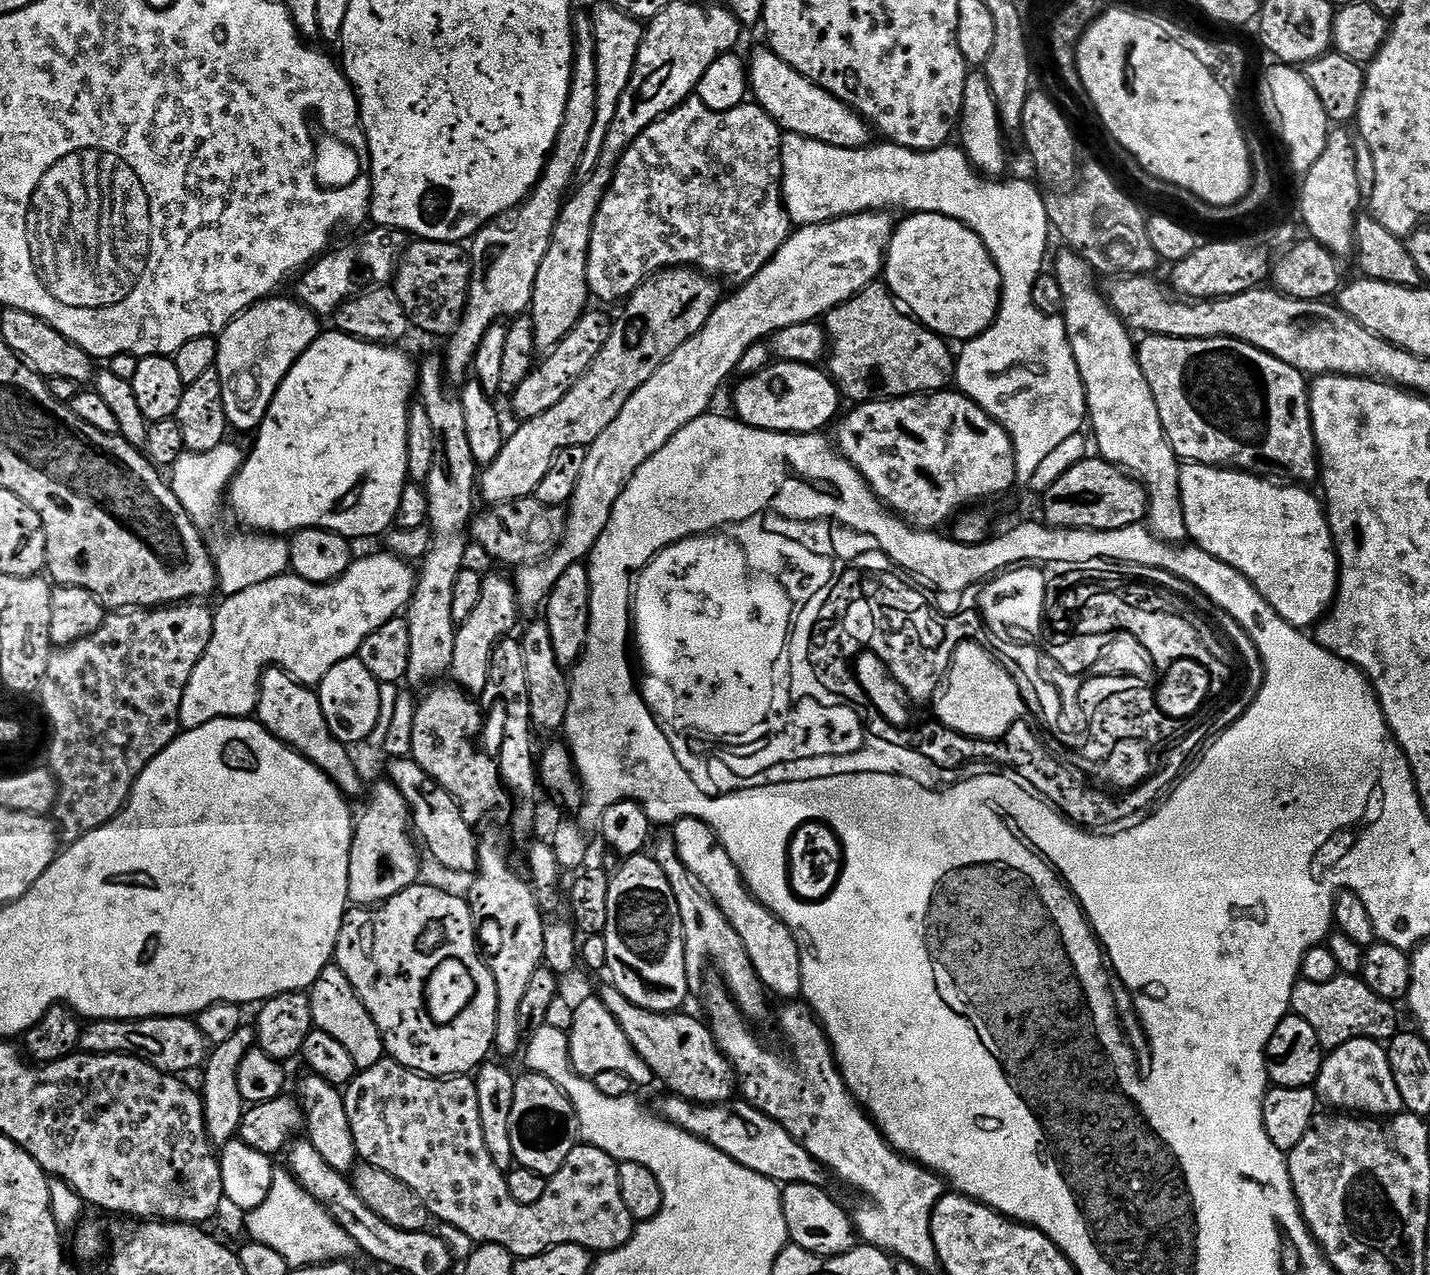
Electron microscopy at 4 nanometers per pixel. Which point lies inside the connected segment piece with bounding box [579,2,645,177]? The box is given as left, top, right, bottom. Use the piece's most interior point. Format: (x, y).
(618, 36)

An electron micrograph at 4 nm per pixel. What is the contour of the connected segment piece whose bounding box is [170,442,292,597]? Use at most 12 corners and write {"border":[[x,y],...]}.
{"border":[[185,450],[170,469],[225,597],[285,575],[287,539],[220,525],[245,453]]}

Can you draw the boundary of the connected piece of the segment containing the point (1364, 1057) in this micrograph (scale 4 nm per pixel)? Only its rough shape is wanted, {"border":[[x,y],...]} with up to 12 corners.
{"border":[[1331,1049],[1314,1085],[1329,1109],[1368,1118],[1404,1112],[1388,1049]]}

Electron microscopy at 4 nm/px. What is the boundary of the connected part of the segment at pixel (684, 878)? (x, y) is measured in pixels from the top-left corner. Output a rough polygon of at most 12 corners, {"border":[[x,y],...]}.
{"border":[[671,834],[655,837],[686,946],[689,993],[717,964],[743,1016],[766,1019],[770,993],[730,918],[686,870]]}

